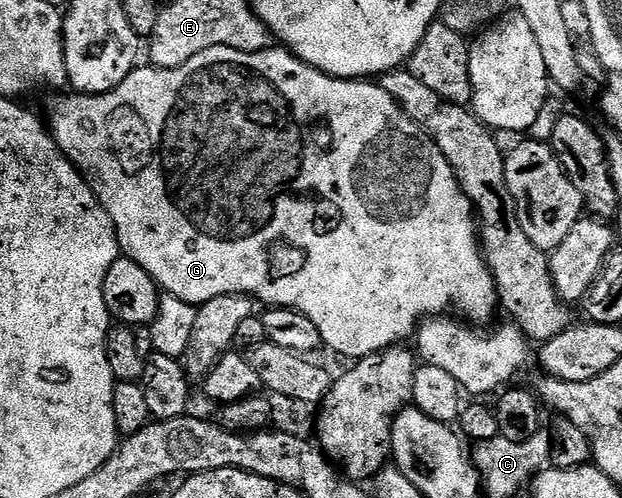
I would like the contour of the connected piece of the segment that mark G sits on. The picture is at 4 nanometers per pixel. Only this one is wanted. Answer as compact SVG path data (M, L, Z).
M215 47L206 49L206 53L198 53L198 57L190 57L186 65L175 67L174 69L162 69L151 65L137 66L136 70L128 74L123 81L115 87L113 91L108 91L104 95L81 95L79 93L64 93L61 99L56 99L52 103L52 123L50 122L50 134L56 140L61 153L77 167L84 180L90 185L94 197L102 205L105 216L111 221L114 234L120 242L121 252L135 261L138 266L146 271L156 282L161 292L169 296L181 299L182 302L199 305L210 301L214 297L222 297L223 294L247 295L253 300L264 302L268 307L293 307L295 311L301 311L314 325L318 325L320 342L332 351L337 351L340 355L345 355L348 361L364 359L367 355L373 355L379 351L384 351L387 347L394 347L411 340L415 336L422 320L425 317L440 317L453 307L457 311L457 316L463 317L469 324L484 325L488 318L495 311L498 311L498 294L496 282L488 268L488 262L484 260L484 252L478 238L478 220L475 211L472 210L472 202L464 196L464 191L456 179L455 171L450 162L443 156L442 149L435 141L428 137L426 132L415 123L404 112L403 108L396 103L394 97L381 87L376 81L353 81L351 79L333 79L330 75L323 75L321 71L303 63L297 59L291 51L287 49L269 49L258 53L242 53L233 47Z

